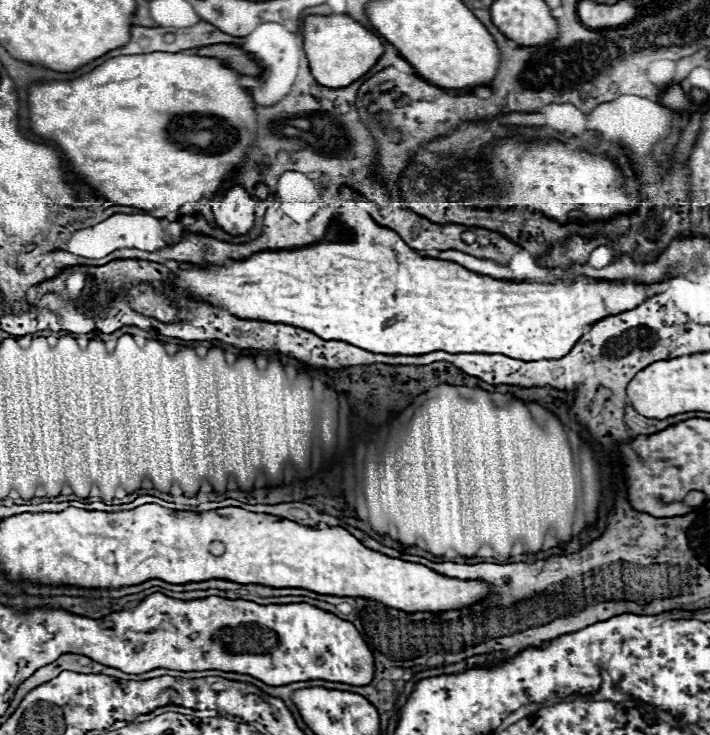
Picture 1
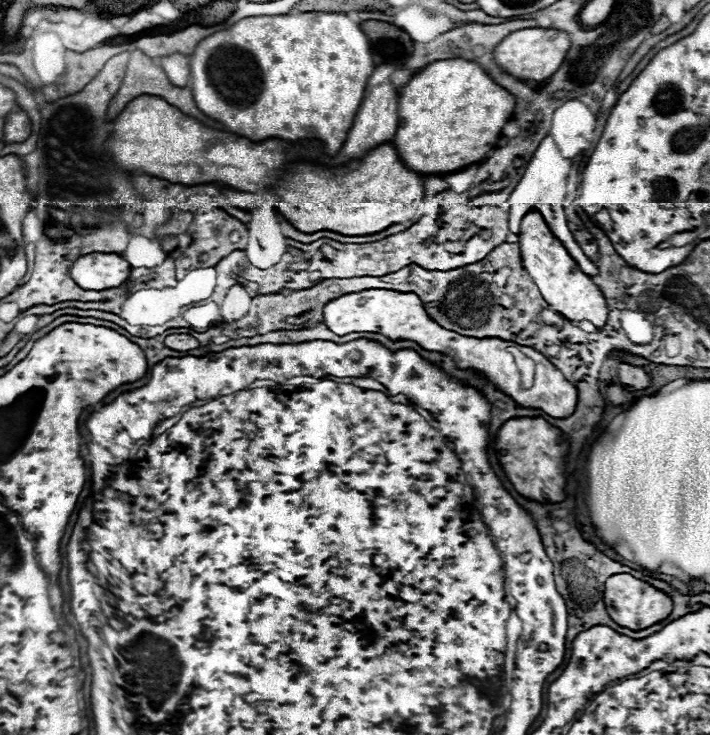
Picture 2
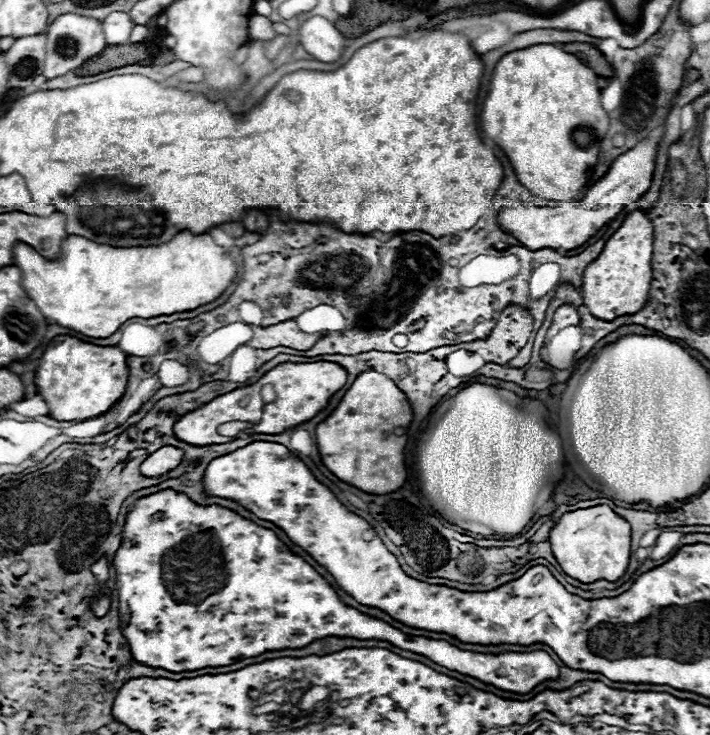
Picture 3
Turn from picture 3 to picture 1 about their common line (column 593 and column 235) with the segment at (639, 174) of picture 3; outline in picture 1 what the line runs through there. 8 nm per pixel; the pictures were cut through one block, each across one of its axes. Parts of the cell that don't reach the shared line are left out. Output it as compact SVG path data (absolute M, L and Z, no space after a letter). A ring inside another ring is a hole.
M232 186L222 200L210 202L216 224L232 236L248 234L254 226L254 202L242 186Z

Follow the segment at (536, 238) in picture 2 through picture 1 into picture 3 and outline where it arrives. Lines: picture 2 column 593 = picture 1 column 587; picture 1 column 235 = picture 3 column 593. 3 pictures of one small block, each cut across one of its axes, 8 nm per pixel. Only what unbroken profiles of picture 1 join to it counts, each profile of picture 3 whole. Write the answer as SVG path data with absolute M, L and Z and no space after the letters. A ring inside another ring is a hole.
M634 210L626 216L624 224L610 236L600 256L588 264L584 270L584 280L580 286L584 304L592 316L602 320L614 320L618 316L628 316L638 312L648 298L650 280L652 280L652 240L654 228L648 216L642 210Z

